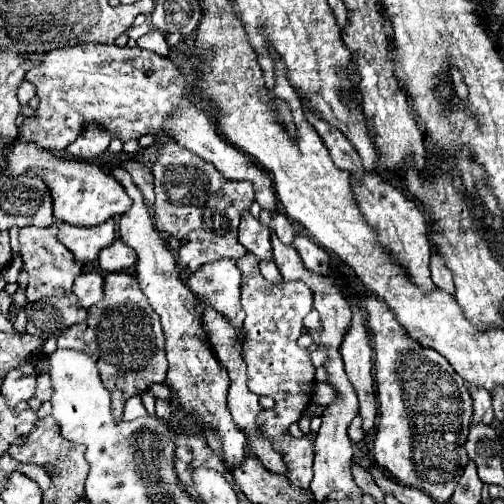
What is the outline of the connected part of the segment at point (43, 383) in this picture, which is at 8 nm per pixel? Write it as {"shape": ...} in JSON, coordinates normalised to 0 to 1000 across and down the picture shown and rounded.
{"shape":[[[79,742],[71,758],[75,758],[75,762],[71,762],[71,782],[67,782],[67,790],[75,790],[79,798],[99,794],[99,786],[103,786],[103,762],[99,762],[99,746]]]}

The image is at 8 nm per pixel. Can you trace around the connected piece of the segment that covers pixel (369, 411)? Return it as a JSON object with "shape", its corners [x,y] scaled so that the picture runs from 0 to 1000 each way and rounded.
{"shape":[[[706,603],[698,611],[698,647],[679,679],[679,710],[687,726],[690,754],[698,758],[706,786],[714,794],[714,825],[722,857],[742,853],[746,833],[746,786],[742,786],[742,750],[738,750],[738,687],[722,651],[718,615]]]}

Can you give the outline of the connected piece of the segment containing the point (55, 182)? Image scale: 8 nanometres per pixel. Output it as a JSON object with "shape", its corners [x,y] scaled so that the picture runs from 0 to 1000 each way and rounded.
{"shape":[[[36,278],[4,310],[12,317],[4,349],[63,345],[91,361],[107,393],[107,433],[119,440],[139,440],[151,448],[190,448],[210,440],[214,433],[238,433],[258,413],[258,393],[242,377],[242,365],[230,353],[218,353],[218,345],[206,345],[183,321],[127,317],[99,298],[83,298],[67,286],[48,286]]]}

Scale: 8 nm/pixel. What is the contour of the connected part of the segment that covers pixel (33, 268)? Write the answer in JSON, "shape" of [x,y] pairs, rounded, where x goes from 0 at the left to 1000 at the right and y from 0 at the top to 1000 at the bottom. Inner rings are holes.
{"shape":[[[99,448],[99,452],[48,450],[38,456],[38,482],[40,508],[48,516],[48,536],[60,548],[60,563],[52,571],[56,599],[71,599],[91,587],[123,591],[143,579],[147,552],[163,540],[167,528],[155,528],[155,520],[147,520],[147,504],[139,504],[139,496],[123,480],[115,480],[111,448]],[[111,520],[131,520],[131,524],[109,524]]]}

